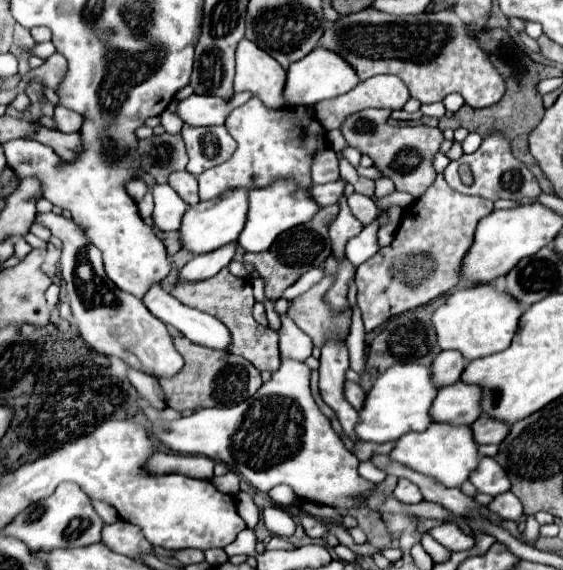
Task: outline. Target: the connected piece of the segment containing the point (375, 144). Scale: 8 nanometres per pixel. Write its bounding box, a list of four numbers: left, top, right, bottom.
[341,110,443,196]

